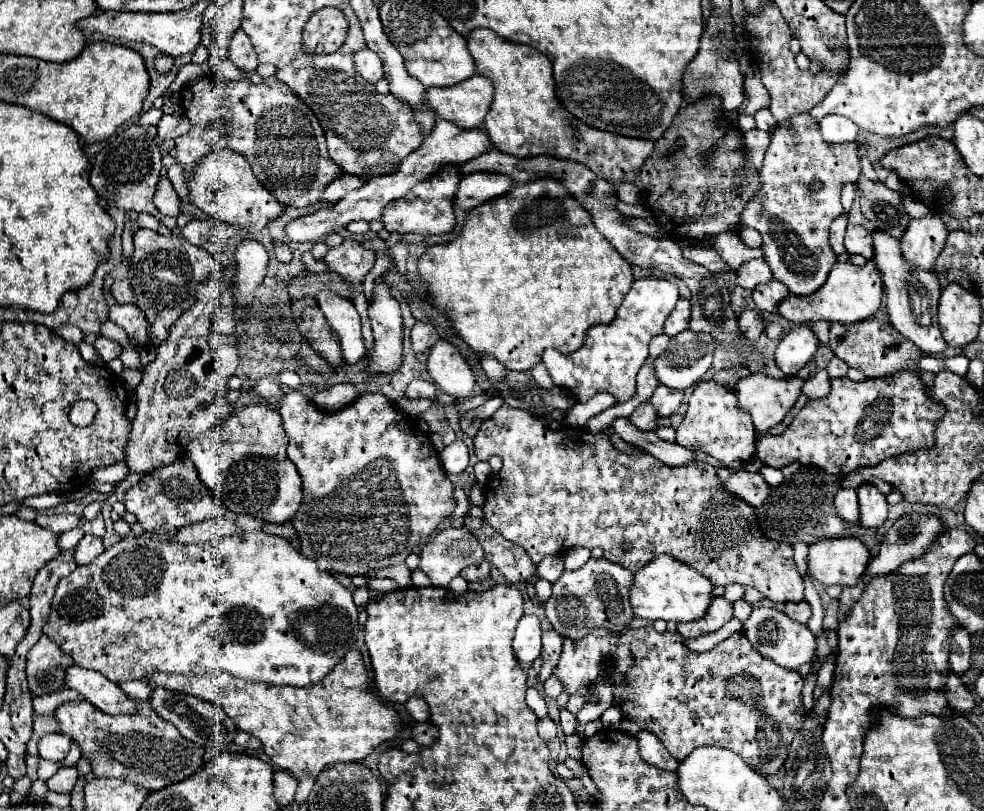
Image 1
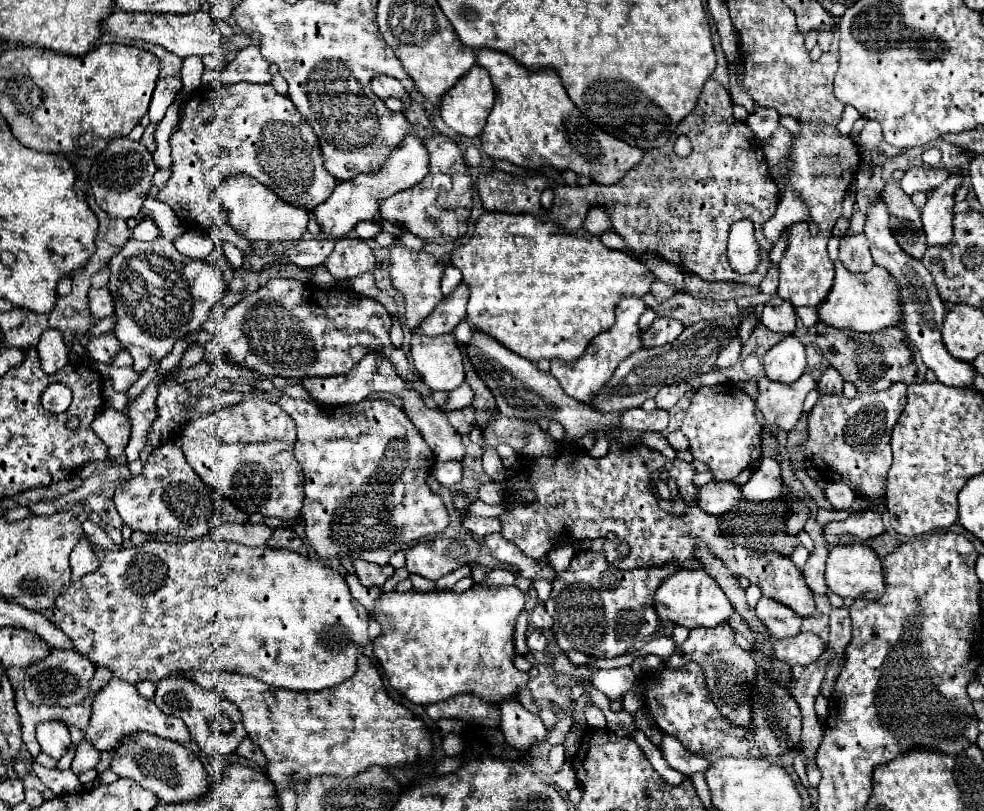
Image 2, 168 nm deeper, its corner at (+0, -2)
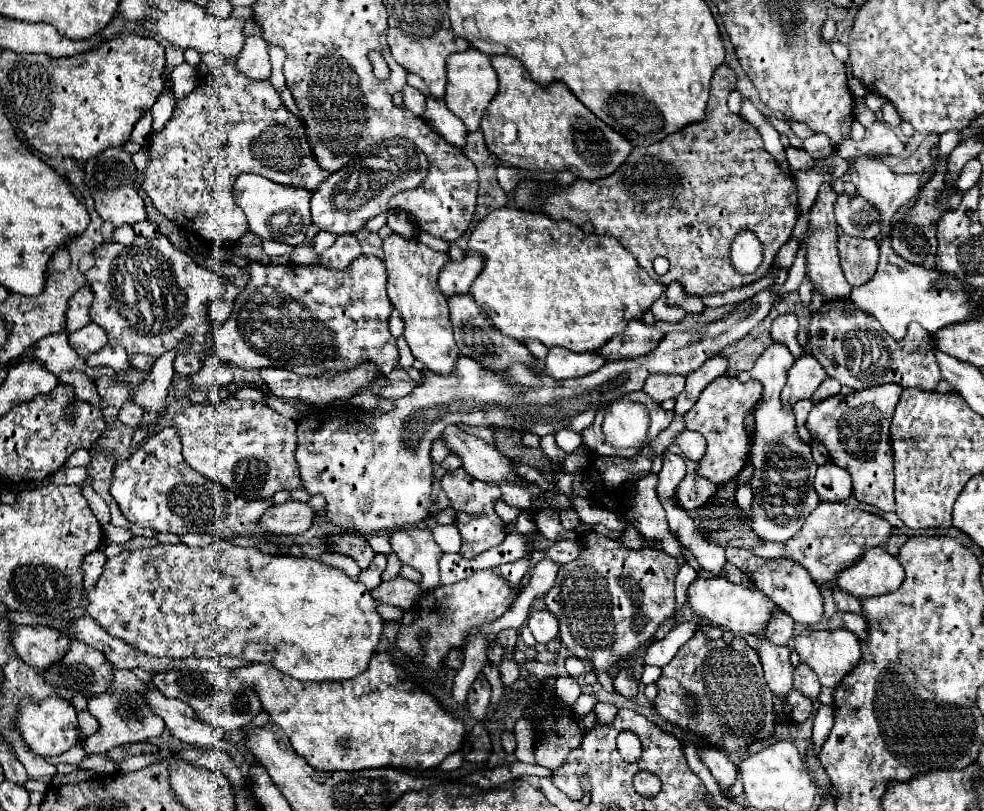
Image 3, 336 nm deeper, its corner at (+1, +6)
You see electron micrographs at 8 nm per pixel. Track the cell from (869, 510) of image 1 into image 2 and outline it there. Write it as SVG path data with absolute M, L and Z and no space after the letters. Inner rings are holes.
M859 510L841 522L823 526L823 534L829 546L843 542L865 542L867 538L883 534L883 520L875 510Z

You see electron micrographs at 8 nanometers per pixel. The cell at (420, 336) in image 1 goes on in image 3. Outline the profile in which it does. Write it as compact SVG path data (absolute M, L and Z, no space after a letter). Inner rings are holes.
M466 252L464 260L460 262L450 260L440 272L438 278L440 290L444 292L446 298L454 294L466 294L470 290L470 284L482 272L482 268L484 268L484 256L480 256L478 252Z

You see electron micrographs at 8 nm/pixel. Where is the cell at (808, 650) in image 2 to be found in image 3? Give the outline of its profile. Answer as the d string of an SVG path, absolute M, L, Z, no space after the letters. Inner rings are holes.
M844 628L834 630L834 632L804 630L802 634L798 634L794 638L794 650L800 656L800 662L808 664L818 674L820 684L822 686L830 686L830 688L834 688L836 684L840 684L840 680L848 672L852 672L852 668L860 660L860 640L856 638L854 632L848 632Z

